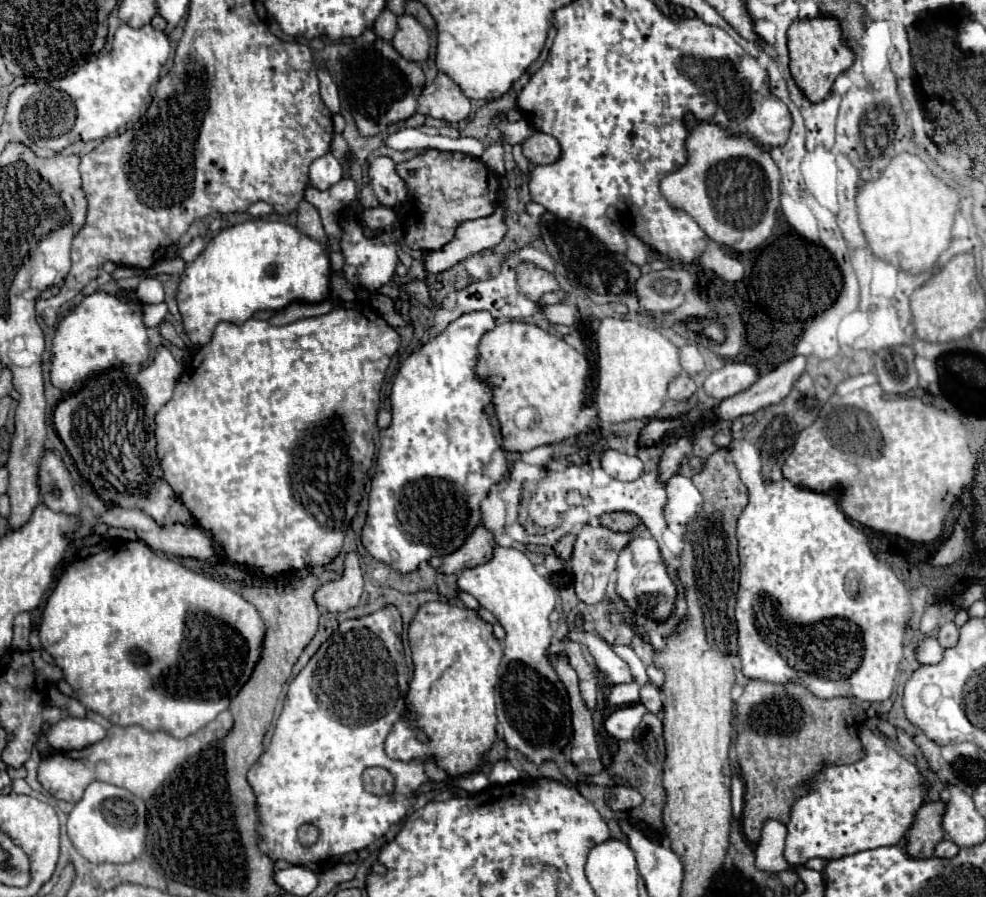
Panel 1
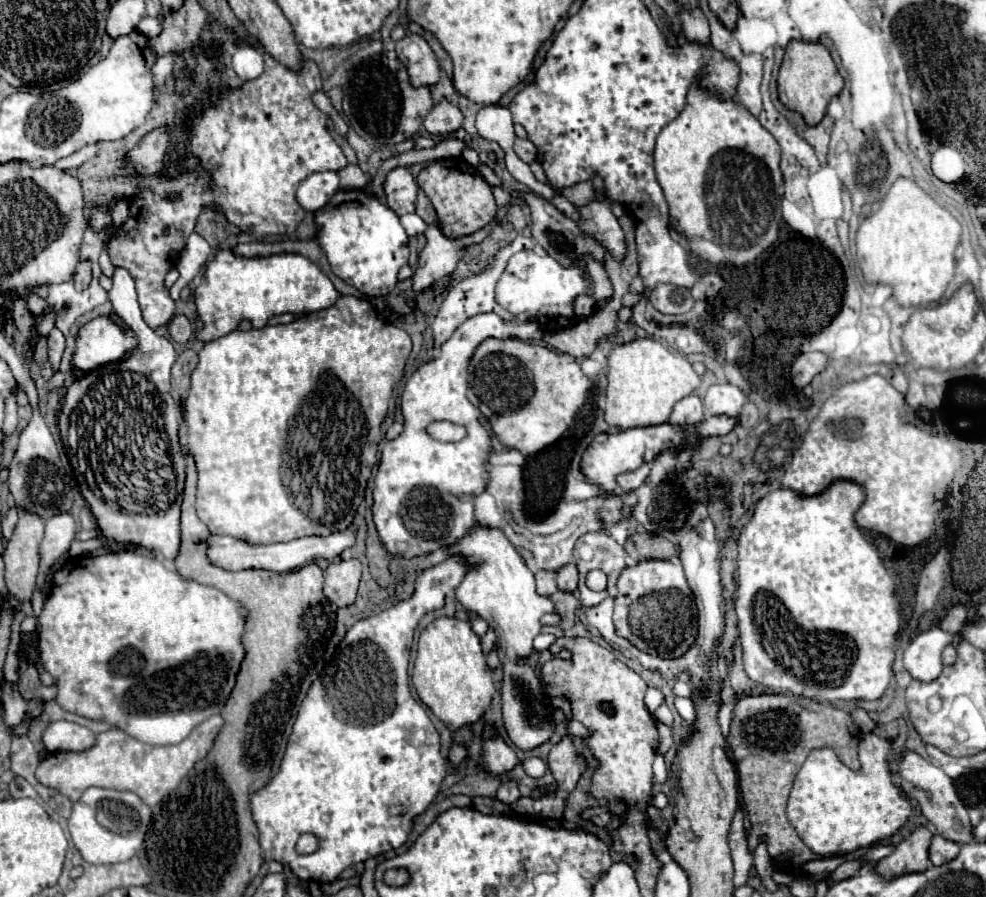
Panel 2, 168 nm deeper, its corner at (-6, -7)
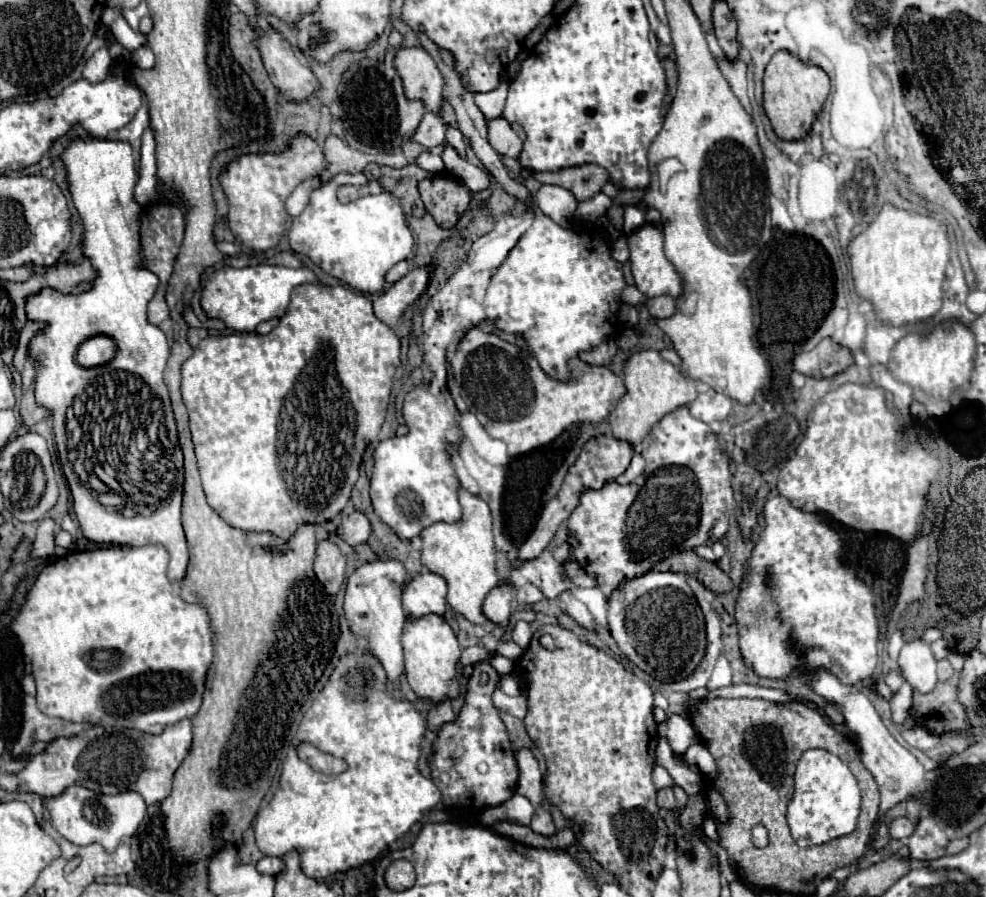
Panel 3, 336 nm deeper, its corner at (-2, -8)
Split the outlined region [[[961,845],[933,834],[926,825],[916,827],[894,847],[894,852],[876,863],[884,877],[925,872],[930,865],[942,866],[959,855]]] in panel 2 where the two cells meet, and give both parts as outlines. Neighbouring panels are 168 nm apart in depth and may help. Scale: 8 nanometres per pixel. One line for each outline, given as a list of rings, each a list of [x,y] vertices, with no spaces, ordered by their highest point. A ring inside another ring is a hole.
[[[926,825],[916,827],[894,847],[894,852],[876,863],[884,877],[912,872],[925,872],[930,867],[929,846],[933,832]]]
[[[935,834],[931,845],[929,846],[929,861],[932,866],[942,866],[951,862],[955,857],[959,855],[961,845],[946,840],[943,836]]]

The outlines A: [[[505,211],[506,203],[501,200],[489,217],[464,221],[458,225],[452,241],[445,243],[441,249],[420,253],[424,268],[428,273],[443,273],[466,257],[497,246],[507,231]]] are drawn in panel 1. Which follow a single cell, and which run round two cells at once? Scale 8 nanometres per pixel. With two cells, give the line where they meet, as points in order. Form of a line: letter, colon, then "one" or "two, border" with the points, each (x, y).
A: one

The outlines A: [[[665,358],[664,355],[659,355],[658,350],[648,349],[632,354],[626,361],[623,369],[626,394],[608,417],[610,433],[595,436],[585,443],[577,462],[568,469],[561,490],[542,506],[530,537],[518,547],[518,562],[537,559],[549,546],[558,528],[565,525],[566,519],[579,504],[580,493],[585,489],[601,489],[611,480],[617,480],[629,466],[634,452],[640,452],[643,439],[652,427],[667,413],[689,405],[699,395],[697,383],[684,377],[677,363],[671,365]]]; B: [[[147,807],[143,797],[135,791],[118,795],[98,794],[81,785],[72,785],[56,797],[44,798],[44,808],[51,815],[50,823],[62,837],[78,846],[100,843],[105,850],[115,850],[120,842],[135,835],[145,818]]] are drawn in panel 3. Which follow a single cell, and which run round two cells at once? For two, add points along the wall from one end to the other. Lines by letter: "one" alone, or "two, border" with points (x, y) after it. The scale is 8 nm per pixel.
A: two, border (610, 432), (616, 439), (625, 440), (629, 443), (634, 451)
B: one

